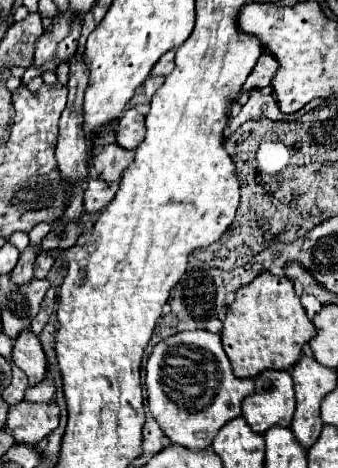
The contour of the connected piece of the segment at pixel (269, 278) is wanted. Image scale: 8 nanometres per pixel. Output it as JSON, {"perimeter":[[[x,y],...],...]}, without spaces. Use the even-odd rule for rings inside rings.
{"perimeter":[[[271,272],[259,274],[249,286],[239,288],[235,294],[235,302],[227,308],[227,318],[223,320],[221,340],[223,348],[231,360],[233,372],[237,378],[255,378],[263,370],[289,370],[301,358],[301,348],[315,336],[315,326],[307,318],[299,296],[293,290],[293,282],[289,278],[277,278]]]}

